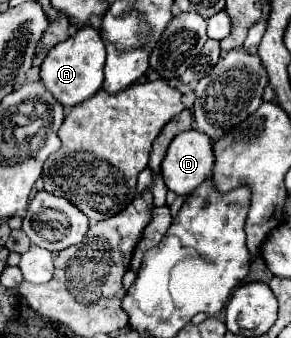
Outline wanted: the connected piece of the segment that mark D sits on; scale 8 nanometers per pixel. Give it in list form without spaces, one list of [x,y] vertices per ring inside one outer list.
[[[187,130],[173,138],[165,154],[161,176],[165,186],[177,196],[191,194],[213,172],[211,138],[197,130]]]

